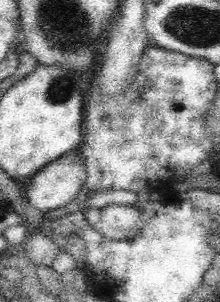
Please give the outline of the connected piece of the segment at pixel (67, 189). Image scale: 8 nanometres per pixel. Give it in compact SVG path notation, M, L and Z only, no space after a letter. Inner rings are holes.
M78 149L63 154L22 183L28 202L41 212L49 212L71 202L84 185L84 162Z

